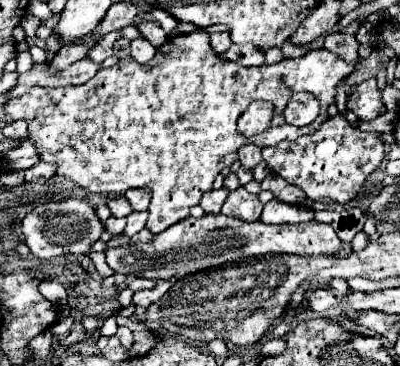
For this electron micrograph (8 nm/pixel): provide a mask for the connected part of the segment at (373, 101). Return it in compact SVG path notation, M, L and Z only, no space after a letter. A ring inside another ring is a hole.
M367 79L363 83L359 83L353 93L347 99L347 107L359 117L359 119L373 119L379 113L383 113L383 103L381 103L381 95L377 91L377 83L375 79Z

